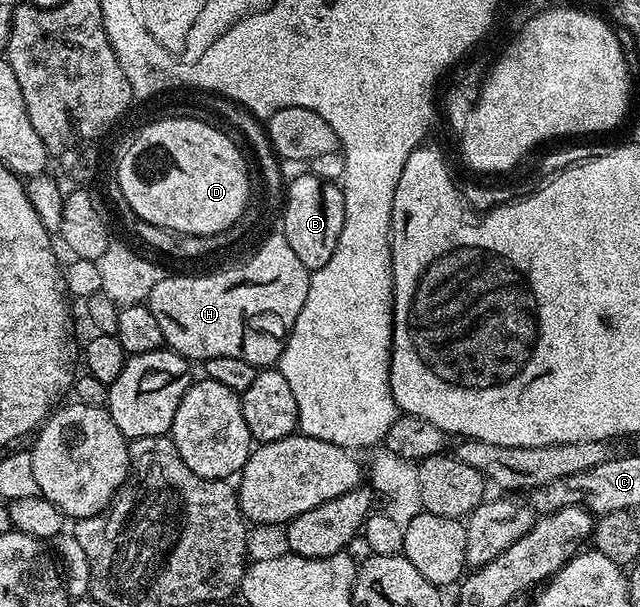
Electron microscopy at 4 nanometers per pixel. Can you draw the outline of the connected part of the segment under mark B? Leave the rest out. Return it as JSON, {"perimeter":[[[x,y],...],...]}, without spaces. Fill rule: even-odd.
{"perimeter":[[[304,174],[291,179],[284,193],[283,213],[281,224],[283,235],[295,250],[299,262],[310,270],[327,266],[331,254],[335,254],[335,246],[339,242],[339,234],[345,221],[345,194],[336,183],[320,180],[318,176]]]}

